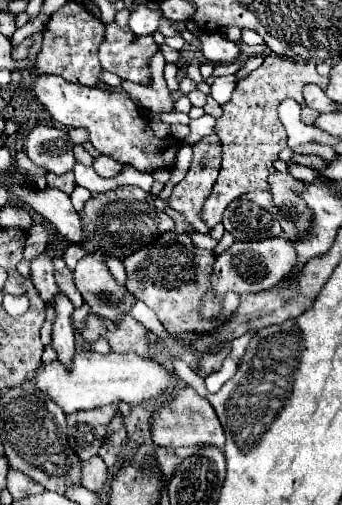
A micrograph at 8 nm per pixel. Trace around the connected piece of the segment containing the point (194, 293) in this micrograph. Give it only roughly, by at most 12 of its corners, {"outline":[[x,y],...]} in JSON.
{"outline":[[166,232],[124,256],[126,288],[170,334],[214,332],[202,320],[214,252]]}

